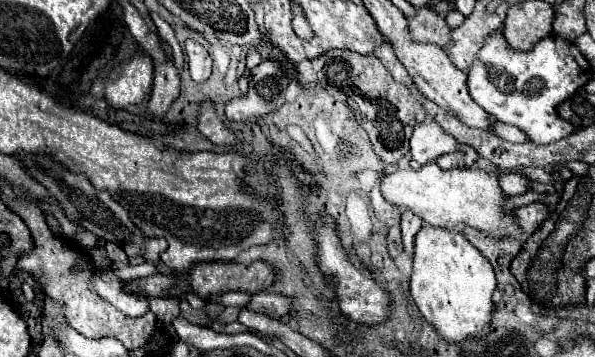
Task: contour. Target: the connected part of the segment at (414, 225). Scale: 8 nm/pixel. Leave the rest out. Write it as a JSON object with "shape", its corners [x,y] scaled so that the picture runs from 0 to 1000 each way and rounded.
{"shape":[[[689,588],[676,594],[676,616],[672,616],[672,639],[676,639],[676,683],[679,683],[679,706],[692,711],[696,700],[696,661],[706,644],[709,616],[699,599],[689,599]]]}

